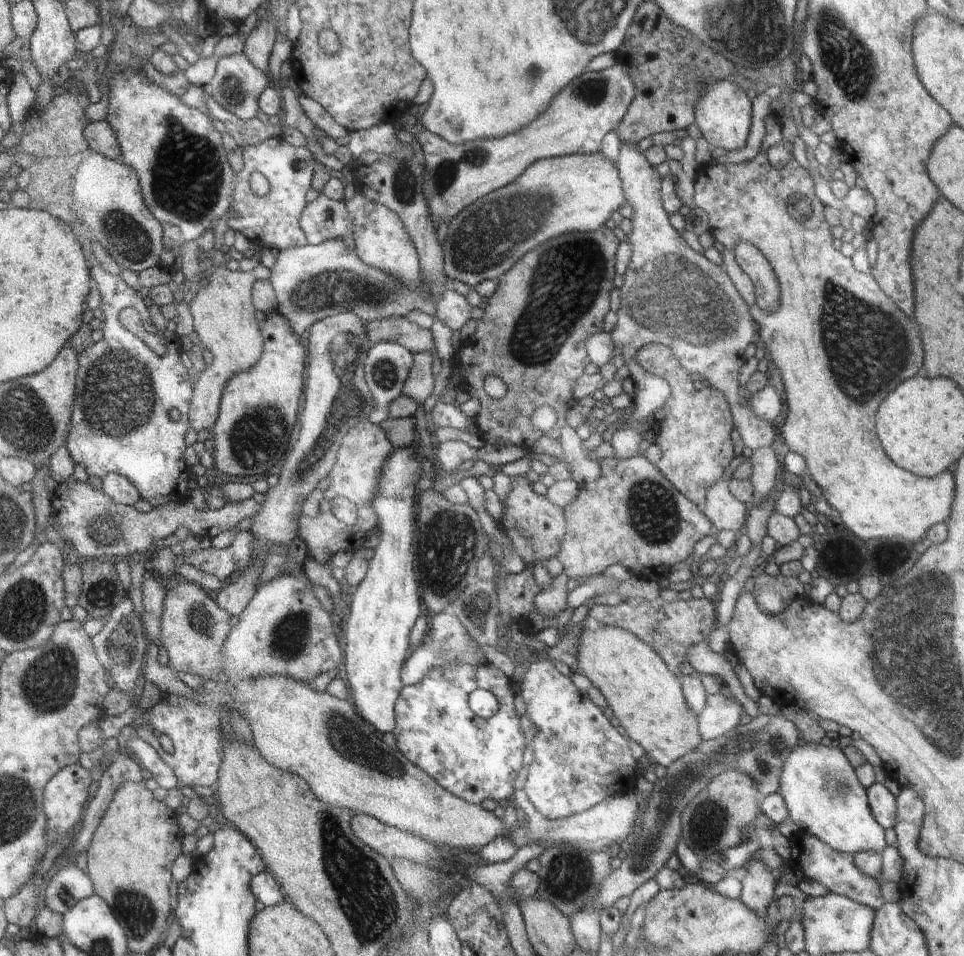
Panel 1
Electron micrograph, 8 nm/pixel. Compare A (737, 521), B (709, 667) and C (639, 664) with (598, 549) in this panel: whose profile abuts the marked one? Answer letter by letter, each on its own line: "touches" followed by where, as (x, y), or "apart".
A: touches (706, 516)
B: apart
C: apart

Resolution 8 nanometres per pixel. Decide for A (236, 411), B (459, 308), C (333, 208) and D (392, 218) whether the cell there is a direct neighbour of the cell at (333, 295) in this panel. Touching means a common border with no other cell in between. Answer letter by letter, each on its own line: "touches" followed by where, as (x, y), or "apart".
A: touches (289, 322)
B: touches (435, 306)
C: touches (323, 241)
D: touches (384, 271)

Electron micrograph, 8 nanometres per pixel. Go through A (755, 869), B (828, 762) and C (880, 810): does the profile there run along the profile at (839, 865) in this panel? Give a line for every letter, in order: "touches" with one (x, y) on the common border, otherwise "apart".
A: apart
B: touches (826, 843)
C: apart

